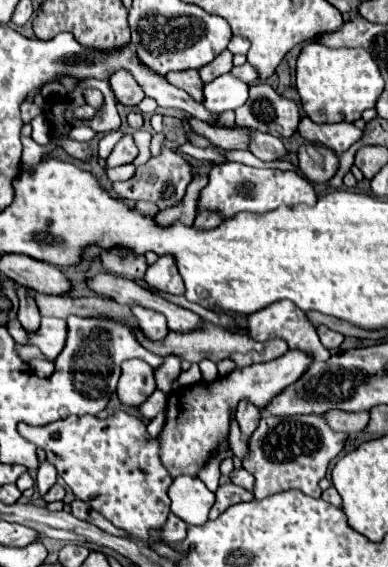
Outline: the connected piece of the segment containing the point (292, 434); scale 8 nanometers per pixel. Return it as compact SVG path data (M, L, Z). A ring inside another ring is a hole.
M262 416L256 432L250 436L250 456L242 460L244 468L254 474L254 496L266 498L282 490L302 490L312 498L320 498L322 490L318 482L326 476L328 464L344 448L348 434L334 432L328 428L322 416Z

